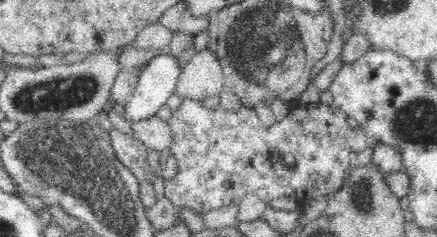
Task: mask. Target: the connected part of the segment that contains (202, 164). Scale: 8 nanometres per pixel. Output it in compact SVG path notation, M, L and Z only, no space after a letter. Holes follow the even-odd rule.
M184 98L165 121L172 135L171 146L167 147L171 151L169 168L162 173L165 200L176 208L209 212L238 203L253 190L257 194L265 190L267 200L283 194L287 186L305 186L305 198L309 200L334 194L346 180L345 171L350 168L353 154L345 142L347 117L333 103L319 103L315 108L291 105L285 116L259 114L257 118L253 113L230 112L231 130L237 130L237 138L243 140L229 140L229 132L212 131L211 109L203 108L200 101ZM201 178L207 178L207 182L201 182ZM273 188L275 194L271 192Z

